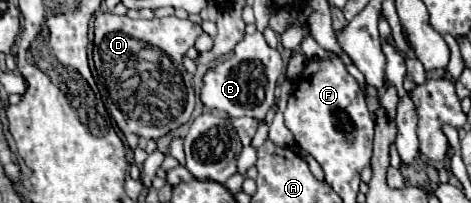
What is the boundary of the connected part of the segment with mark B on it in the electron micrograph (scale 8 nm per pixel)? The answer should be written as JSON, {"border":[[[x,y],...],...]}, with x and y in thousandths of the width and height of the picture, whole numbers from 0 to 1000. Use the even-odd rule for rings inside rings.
{"border":[[[541,153],[537,172],[520,172],[512,212],[499,222],[490,300],[469,300],[465,320],[439,340],[431,369],[431,429],[427,429],[427,507],[444,537],[478,547],[490,576],[537,576],[546,596],[563,586],[563,557],[584,498],[584,419],[592,369],[601,360],[605,320],[588,241],[575,241],[558,163]]]}

